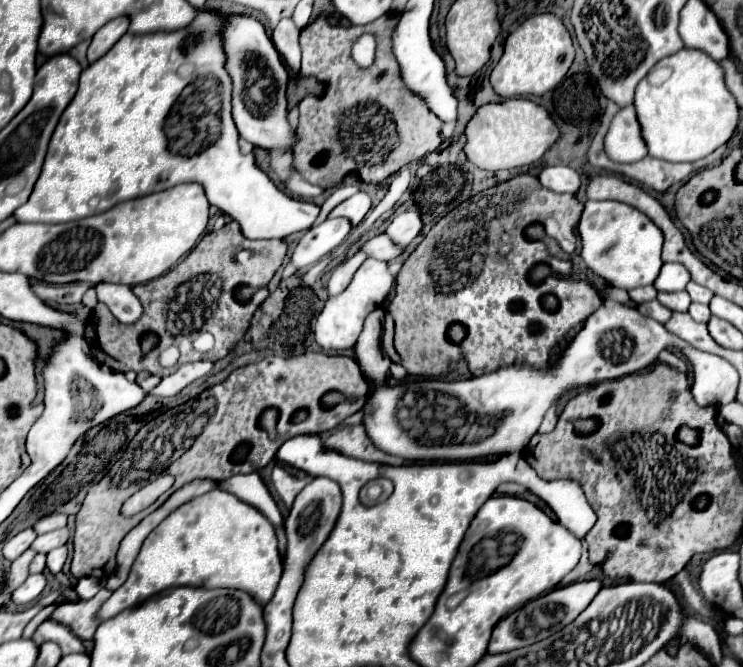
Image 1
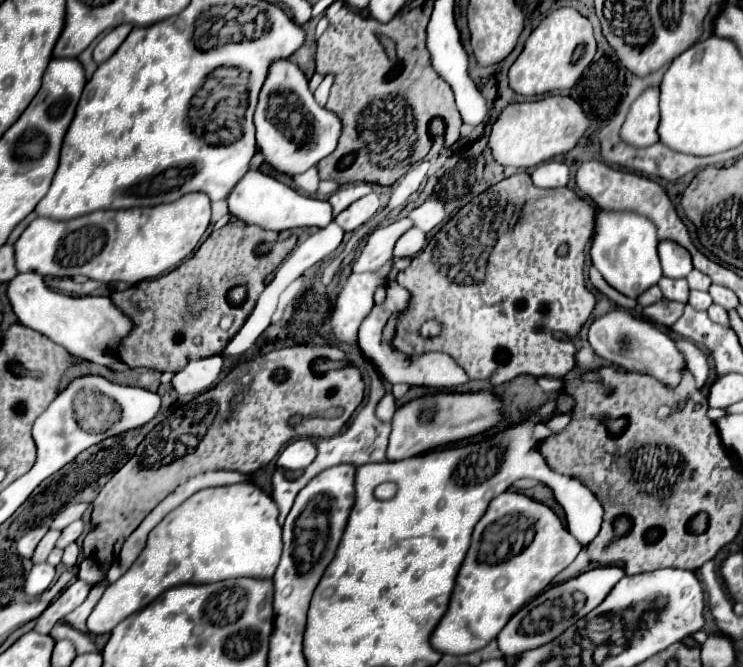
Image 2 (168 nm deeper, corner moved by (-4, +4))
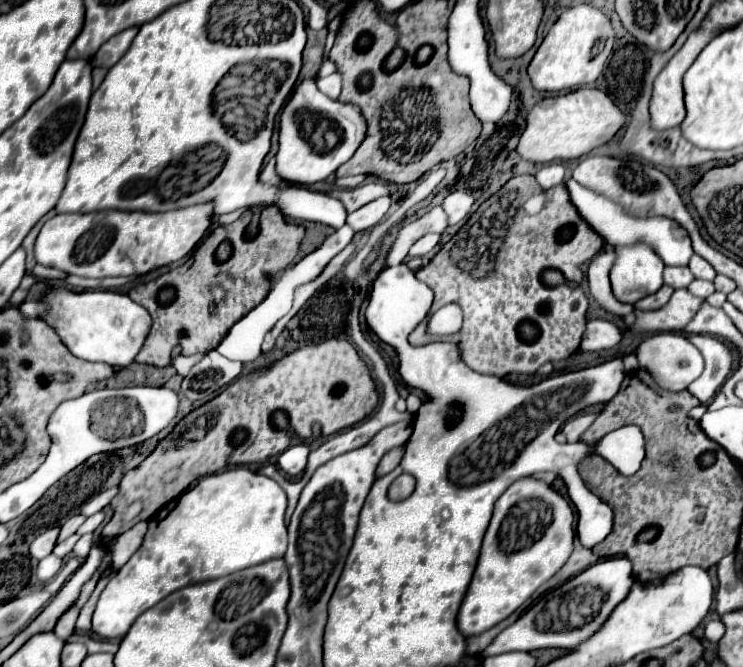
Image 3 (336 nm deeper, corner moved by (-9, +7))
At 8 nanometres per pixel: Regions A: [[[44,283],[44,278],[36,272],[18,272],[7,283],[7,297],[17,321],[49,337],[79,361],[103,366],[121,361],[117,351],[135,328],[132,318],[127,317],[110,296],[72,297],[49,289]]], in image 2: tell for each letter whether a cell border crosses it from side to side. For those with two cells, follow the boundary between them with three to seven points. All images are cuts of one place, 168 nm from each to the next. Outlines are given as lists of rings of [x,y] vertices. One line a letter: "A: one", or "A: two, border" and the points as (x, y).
A: one

